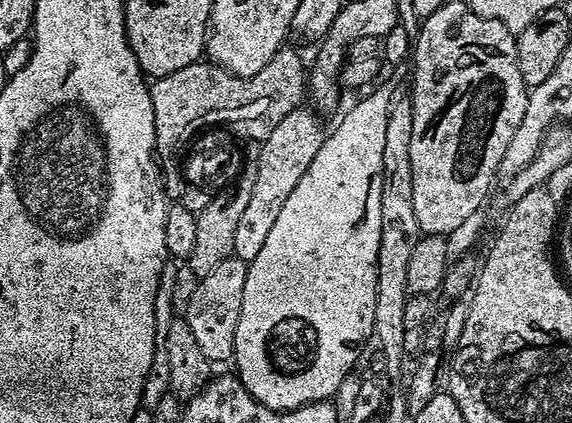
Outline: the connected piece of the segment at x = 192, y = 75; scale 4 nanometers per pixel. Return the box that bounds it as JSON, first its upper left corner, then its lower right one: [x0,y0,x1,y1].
[150,47,306,191]

